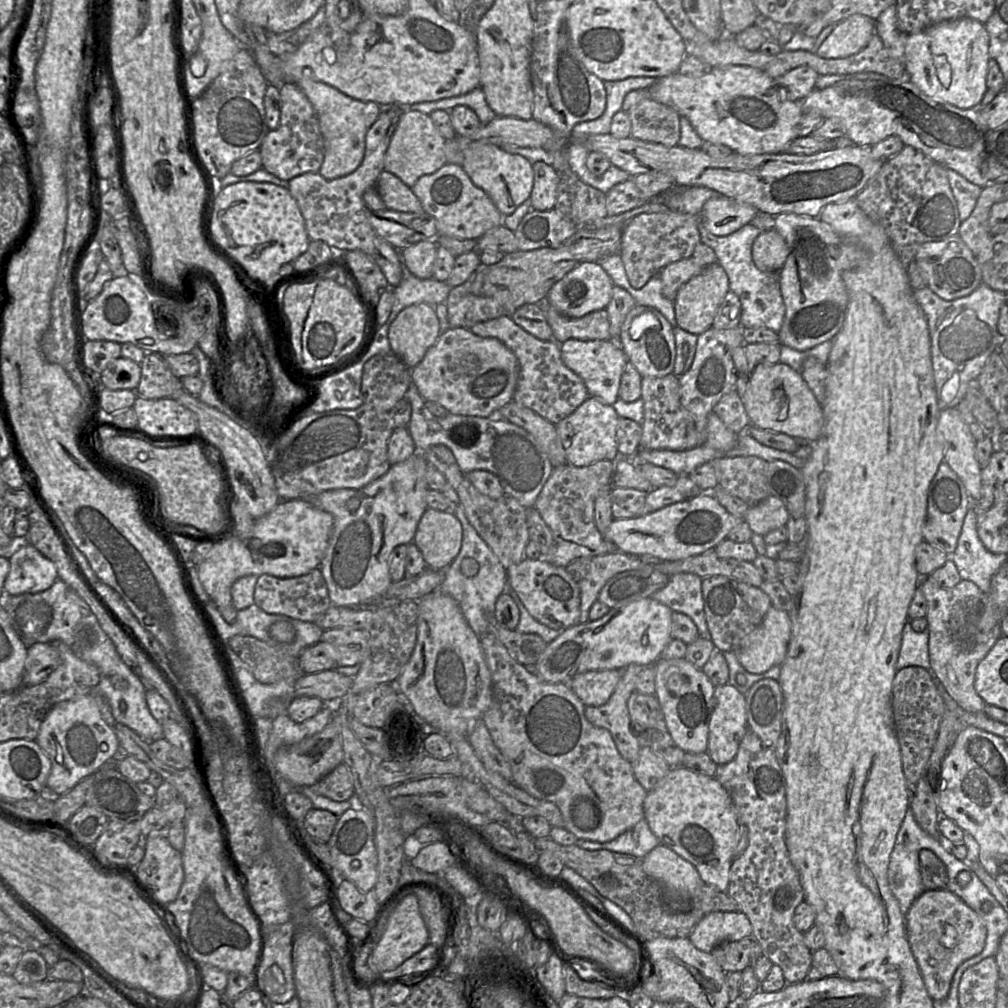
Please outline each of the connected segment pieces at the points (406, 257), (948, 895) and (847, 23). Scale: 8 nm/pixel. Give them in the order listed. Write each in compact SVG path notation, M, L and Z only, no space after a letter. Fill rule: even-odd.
M421 240L404 247L401 250L403 265L419 279L432 278L437 246L435 240Z
M941 888L927 890L915 899L905 915L905 925L912 953L929 996L933 1001L945 999L958 966L983 950L987 934L985 924L961 898L946 888Z
M853 14L835 25L816 51L816 55L826 59L854 55L867 46L874 33L874 19Z

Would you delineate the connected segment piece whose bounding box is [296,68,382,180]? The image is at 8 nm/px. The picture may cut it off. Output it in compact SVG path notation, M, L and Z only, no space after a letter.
M309 68L303 70L303 76L296 84L311 102L323 136L324 160L319 173L323 178L331 180L354 172L365 154L366 133L378 118L382 107L376 102L353 99L336 88L318 81Z

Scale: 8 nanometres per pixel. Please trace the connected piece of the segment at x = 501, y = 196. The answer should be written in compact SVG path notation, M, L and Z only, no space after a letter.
M473 142L465 150L462 168L471 181L486 192L504 217L529 200L534 184L533 164L521 155L508 153L492 143Z

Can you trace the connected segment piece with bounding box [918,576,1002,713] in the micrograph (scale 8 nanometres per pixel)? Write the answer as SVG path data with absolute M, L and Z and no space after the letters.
M922 576L918 589L927 601L929 660L934 679L967 712L983 713L987 705L975 690L975 673L980 661L1002 636L995 616L984 612L984 593L969 580L961 580L951 589L941 588L929 576Z

